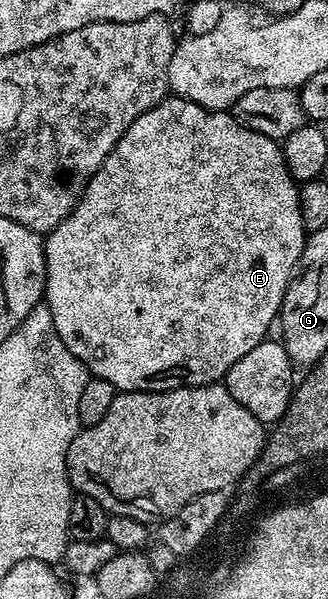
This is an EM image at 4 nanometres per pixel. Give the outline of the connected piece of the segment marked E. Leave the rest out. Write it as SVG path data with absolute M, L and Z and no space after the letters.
M167 96L158 106L143 112L143 116L139 116L139 120L135 120L135 124L131 124L131 128L127 128L127 132L123 132L119 144L115 144L115 148L109 153L107 160L97 169L97 173L89 179L85 190L81 193L81 199L77 202L76 208L44 239L45 296L43 302L44 305L51 308L51 320L55 320L55 332L59 332L59 340L63 340L63 344L67 344L69 351L89 369L92 377L107 380L119 392L128 392L130 390L174 390L180 386L211 386L220 383L224 379L225 374L231 368L231 364L235 364L235 360L243 360L243 356L247 356L247 352L251 352L251 348L255 348L255 344L266 341L268 334L265 333L268 332L269 325L272 322L274 325L278 321L281 305L289 287L289 281L293 278L293 272L297 269L297 262L300 260L301 253L305 247L306 237L307 231L301 215L299 186L287 172L287 164L278 139L268 138L259 132L247 129L243 124L239 124L239 120L233 117L232 113L223 110L208 110L186 98Z

